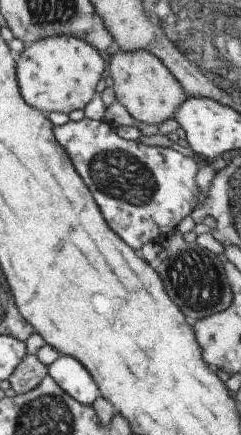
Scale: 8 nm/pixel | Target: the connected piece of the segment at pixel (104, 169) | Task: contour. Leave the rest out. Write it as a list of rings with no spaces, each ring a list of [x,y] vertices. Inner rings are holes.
[[[84,118],[82,121],[71,121],[66,125],[55,127],[59,135],[59,143],[71,151],[71,159],[75,159],[75,167],[79,167],[85,186],[89,189],[93,200],[109,228],[113,229],[121,239],[134,251],[142,249],[147,242],[163,244],[170,233],[178,228],[178,224],[190,216],[198,206],[199,189],[196,176],[201,169],[201,161],[190,152],[175,150],[172,147],[151,147],[141,141],[126,141],[119,137],[114,125],[104,120]]]

